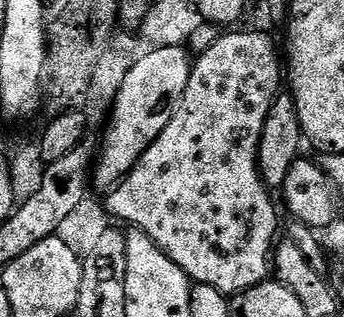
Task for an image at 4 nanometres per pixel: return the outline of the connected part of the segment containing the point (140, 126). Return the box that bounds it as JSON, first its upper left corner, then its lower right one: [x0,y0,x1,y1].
[92,45,192,191]

